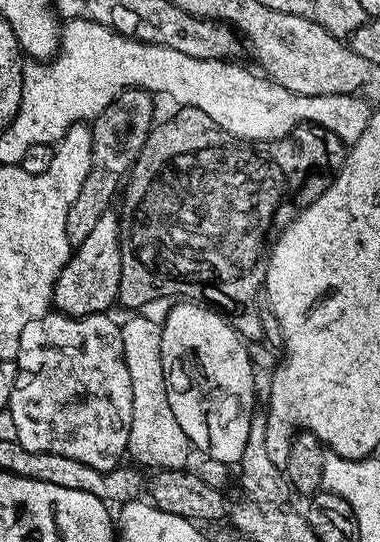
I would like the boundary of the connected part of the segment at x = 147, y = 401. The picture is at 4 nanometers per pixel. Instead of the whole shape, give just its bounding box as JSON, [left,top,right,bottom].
[120,315,192,471]

